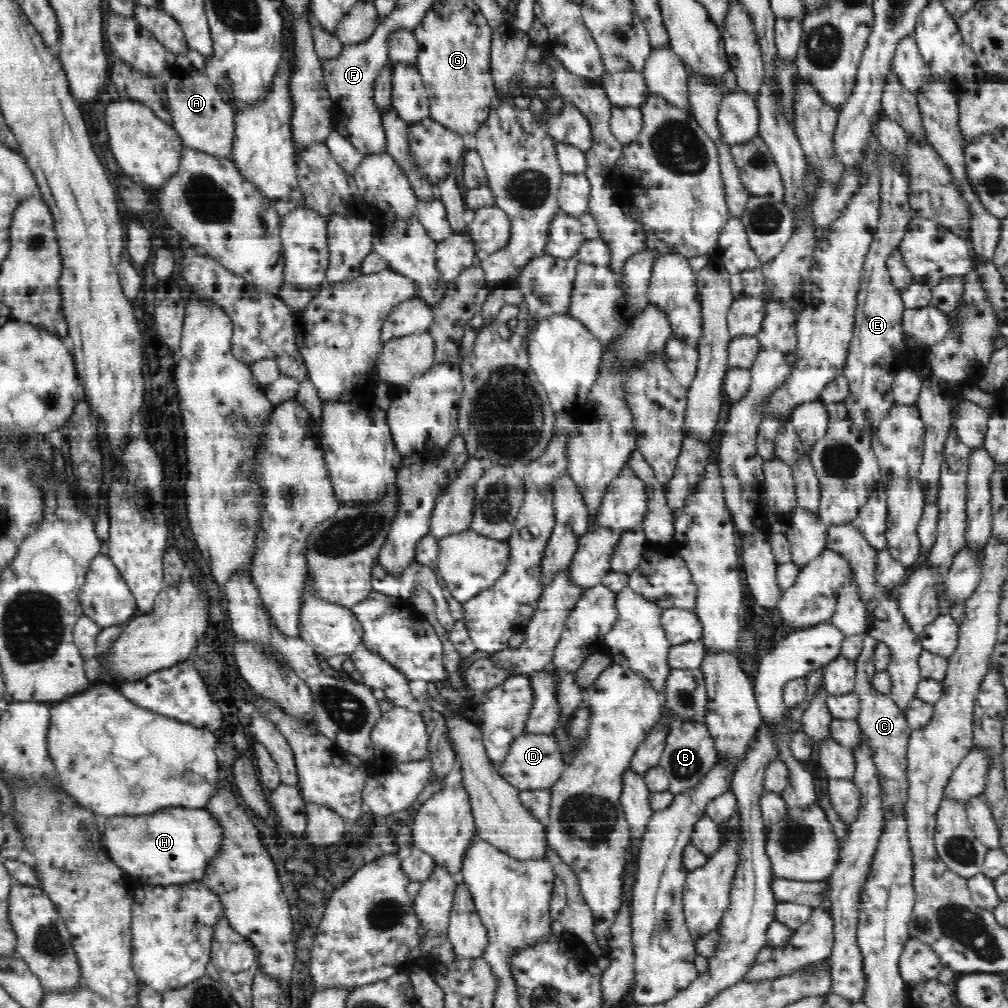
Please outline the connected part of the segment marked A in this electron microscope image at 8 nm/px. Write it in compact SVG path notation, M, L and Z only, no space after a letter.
M190 65L163 85L169 100L172 126L181 136L183 144L192 150L212 155L213 158L230 158L235 142L235 110L223 101L216 85L205 71Z

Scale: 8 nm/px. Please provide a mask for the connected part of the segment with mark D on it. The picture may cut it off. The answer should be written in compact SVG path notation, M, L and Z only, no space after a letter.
M526 731L517 736L510 744L508 756L504 762L496 766L501 778L505 782L516 787L518 791L538 791L551 789L561 773L567 769L568 764L563 761L563 753L559 748L558 739L553 733L551 735L526 735Z

